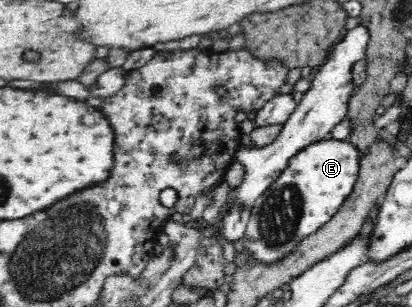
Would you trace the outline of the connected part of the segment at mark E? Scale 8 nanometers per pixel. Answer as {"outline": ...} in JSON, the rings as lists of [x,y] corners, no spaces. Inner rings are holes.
{"outline":[[[331,138],[311,143],[292,155],[270,189],[253,203],[243,237],[245,251],[268,267],[290,256],[301,241],[323,228],[353,193],[361,158],[354,142]]]}

